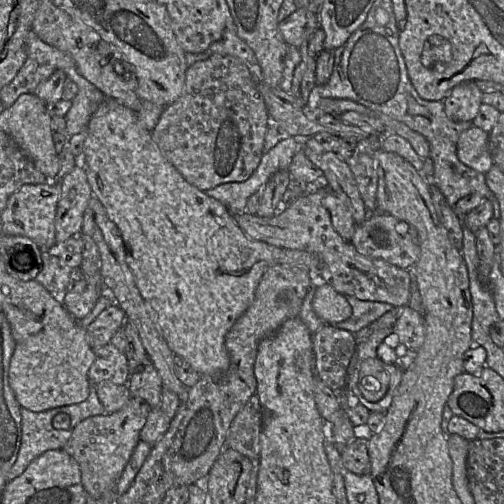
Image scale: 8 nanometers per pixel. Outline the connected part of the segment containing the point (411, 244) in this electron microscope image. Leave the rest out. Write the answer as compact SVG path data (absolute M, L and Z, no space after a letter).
M386 213L371 214L363 223L356 225L350 243L360 254L384 260L402 269L414 265L420 256L420 247L408 224Z

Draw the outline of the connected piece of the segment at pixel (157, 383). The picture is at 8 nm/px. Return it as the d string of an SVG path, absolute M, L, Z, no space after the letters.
M152 362L140 372L130 374L126 384L130 397L145 401L150 409L161 408L162 381Z

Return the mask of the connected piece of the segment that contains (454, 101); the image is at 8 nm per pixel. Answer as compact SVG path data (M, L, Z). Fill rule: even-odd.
M475 81L456 85L443 100L446 115L455 122L472 121L482 104L482 94Z

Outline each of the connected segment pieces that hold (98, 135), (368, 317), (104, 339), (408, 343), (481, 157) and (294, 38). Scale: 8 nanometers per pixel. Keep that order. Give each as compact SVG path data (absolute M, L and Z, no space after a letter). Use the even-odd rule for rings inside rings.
M107 99L91 116L87 127L87 136L84 142L81 164L84 166L87 180L93 196L105 208L109 219L117 226L125 246L125 259L130 268L135 284L143 300L149 306L155 322L169 349L174 355L182 357L200 376L220 377L230 366L230 357L225 347L225 336L236 320L247 310L254 300L255 289L265 271L275 265L282 267L297 267L304 269L316 277L319 274L320 262L316 255L294 249L285 249L269 245L265 242L249 238L235 223L228 209L218 200L209 197L204 191L189 184L176 168L162 155L153 142L151 134L138 120L136 112L118 103L114 99Z
M345 296L345 298L352 307L352 314L347 320L331 326L352 333L358 332L393 308L389 303L359 300L354 296Z
M117 305L103 310L86 328L87 341L91 348L107 345L116 331L123 327L126 316Z
M407 305L400 307L403 307L401 314L392 328L399 342L406 346L407 352L396 359L394 366L400 368L404 373L412 365L424 343L426 326L422 313Z
M475 126L463 131L457 142L457 157L466 166L486 174L494 165L489 133Z
M297 9L278 23L278 30L288 46L299 48L305 37L319 27L317 14Z

